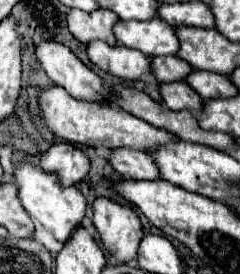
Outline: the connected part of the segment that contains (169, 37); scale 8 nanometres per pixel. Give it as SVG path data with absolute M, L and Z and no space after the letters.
M161 18L147 22L121 20L115 26L115 38L123 46L141 50L147 56L177 56L179 52L179 38L175 28Z

